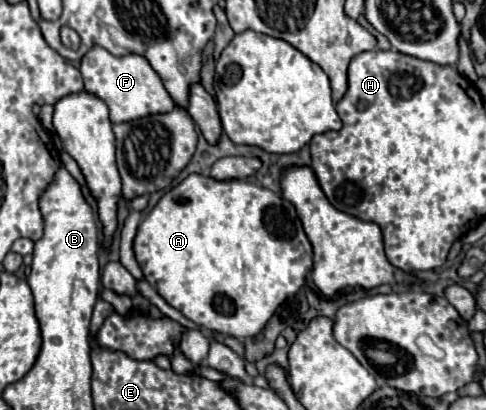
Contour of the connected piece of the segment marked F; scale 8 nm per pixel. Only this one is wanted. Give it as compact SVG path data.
M93 46L81 60L79 70L85 80L85 90L89 94L95 94L107 104L113 124L139 120L139 118L153 116L153 114L165 114L175 108L171 96L163 88L161 78L157 76L157 72L149 66L149 62L143 56L129 54L129 56L117 58L109 54L105 48Z

